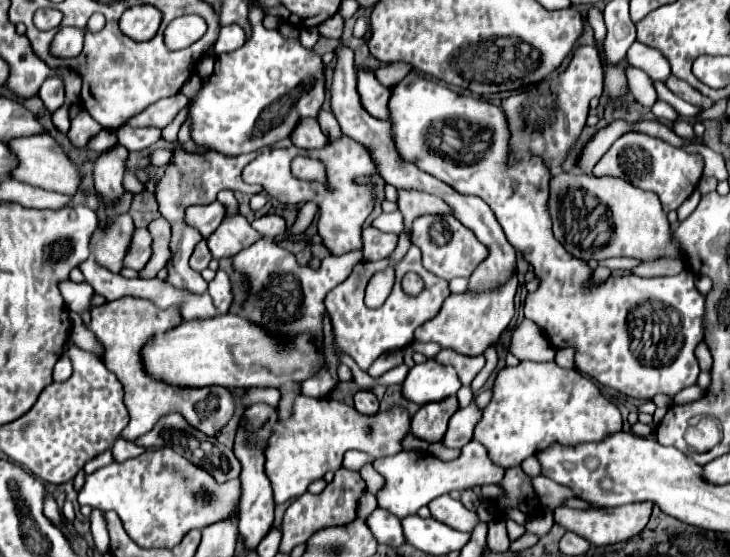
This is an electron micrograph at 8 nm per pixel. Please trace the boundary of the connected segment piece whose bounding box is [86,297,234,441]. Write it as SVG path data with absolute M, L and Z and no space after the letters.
M122 297L118 301L108 301L100 307L90 309L90 323L86 329L94 333L94 337L102 345L102 363L104 367L118 377L118 381L124 387L124 403L130 413L130 423L122 431L122 439L134 441L136 437L148 433L160 417L170 413L180 413L194 429L202 431L204 435L214 435L218 429L222 429L228 419L234 413L234 397L224 387L170 387L166 383L158 383L156 379L150 379L150 375L144 373L144 367L140 367L140 349L142 345L154 335L164 333L170 327L176 327L180 323L178 311L170 307L170 311L162 311L154 307L152 303L146 303L146 299L134 299L134 297Z

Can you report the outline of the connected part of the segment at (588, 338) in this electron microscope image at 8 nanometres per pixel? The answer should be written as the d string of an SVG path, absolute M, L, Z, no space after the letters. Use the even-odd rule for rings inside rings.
M416 69L410 71L400 83L390 87L390 125L392 141L398 155L404 161L412 161L422 171L448 183L462 195L478 195L490 205L498 223L502 225L506 239L522 257L534 267L534 275L540 281L534 293L526 295L524 317L534 321L552 347L576 347L576 369L592 377L604 387L612 387L624 395L640 401L650 401L654 395L664 393L674 397L680 389L694 385L700 373L694 355L696 345L702 341L702 315L704 297L694 285L694 275L682 271L674 277L638 277L634 273L616 277L610 275L604 283L592 283L592 269L584 259L570 255L562 243L552 235L552 223L546 207L550 169L538 157L530 157L514 167L506 165L508 159L508 127L502 109L488 101L480 101L470 95L458 95L452 89L424 77ZM428 143L464 143L464 149L456 155L442 155Z

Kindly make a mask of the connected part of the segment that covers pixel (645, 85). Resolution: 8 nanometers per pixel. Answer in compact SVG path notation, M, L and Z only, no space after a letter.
M628 67L626 75L628 75L628 85L630 85L634 99L644 107L652 107L654 101L658 99L654 81L642 69L634 69L634 67Z

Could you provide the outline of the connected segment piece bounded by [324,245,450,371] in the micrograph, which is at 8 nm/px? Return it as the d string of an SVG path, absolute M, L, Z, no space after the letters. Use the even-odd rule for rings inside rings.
M410 245L410 249L408 249L408 253L404 255L404 259L394 267L394 271L396 271L396 283L394 283L394 289L392 289L390 297L386 299L386 303L384 303L382 307L378 307L378 309L368 309L368 307L364 305L364 289L366 289L366 283L368 283L368 279L370 279L376 271L382 271L382 269L386 269L388 265L390 265L388 259L380 259L380 261L372 261L372 263L360 261L360 263L352 269L350 277L348 277L344 283L340 283L336 289L330 291L330 301L326 301L326 311L328 311L328 315L330 315L332 333L334 333L334 347L336 347L336 349L330 349L330 345L324 347L326 363L340 367L340 357L338 357L338 355L340 355L340 353L346 353L346 355L350 355L350 357L358 363L358 367L360 367L362 371L368 371L370 365L372 365L382 353L396 351L396 349L404 349L406 345L410 345L410 343L414 341L414 331L416 331L424 321L432 319L432 317L440 311L444 299L450 295L450 291L448 291L448 281L444 281L444 279L428 273L428 271L422 267L422 261L420 261L420 249L418 249L416 245ZM408 271L418 273L418 275L422 277L422 281L424 281L424 289L422 289L416 297L412 297L412 295L408 295L408 293L402 291L402 277L404 277L404 273L408 273Z

